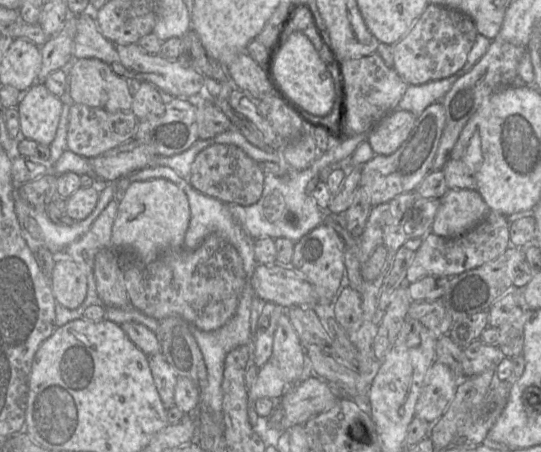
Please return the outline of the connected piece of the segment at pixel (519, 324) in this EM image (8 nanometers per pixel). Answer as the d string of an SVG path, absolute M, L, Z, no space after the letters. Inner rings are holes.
M515 307L499 328L497 346L505 357L521 355L524 346L525 307Z

